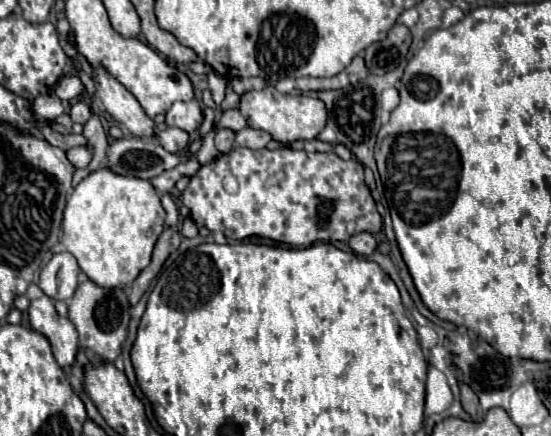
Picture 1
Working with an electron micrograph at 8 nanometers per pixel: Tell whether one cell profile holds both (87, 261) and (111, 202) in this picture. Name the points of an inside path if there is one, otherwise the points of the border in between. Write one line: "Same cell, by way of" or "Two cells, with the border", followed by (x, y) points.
Same cell, by way of (81, 256), (97, 231)

